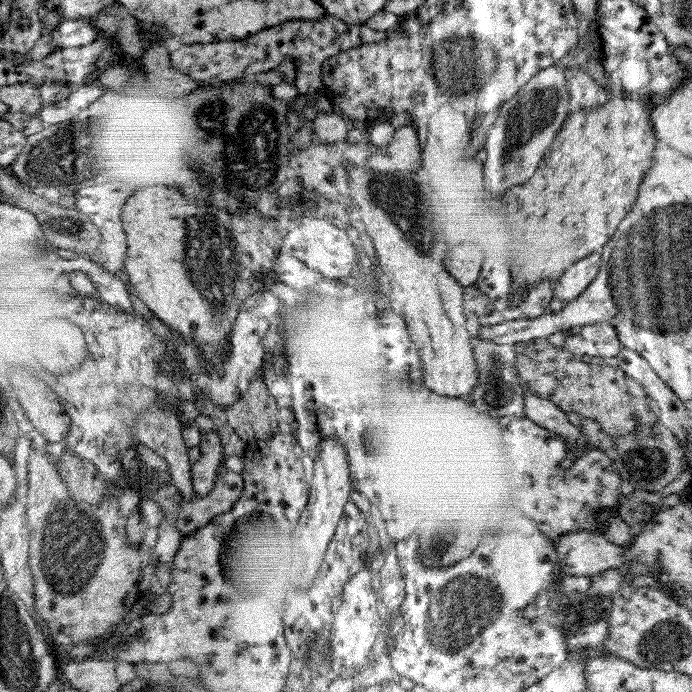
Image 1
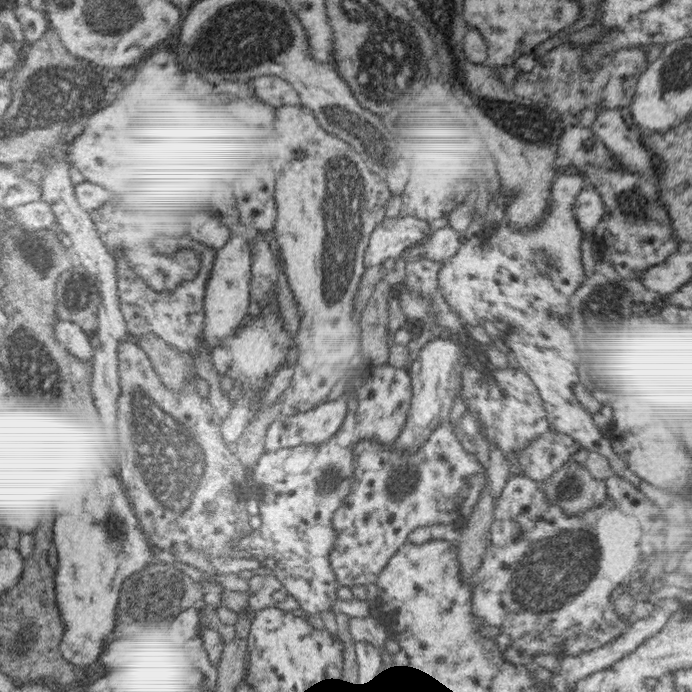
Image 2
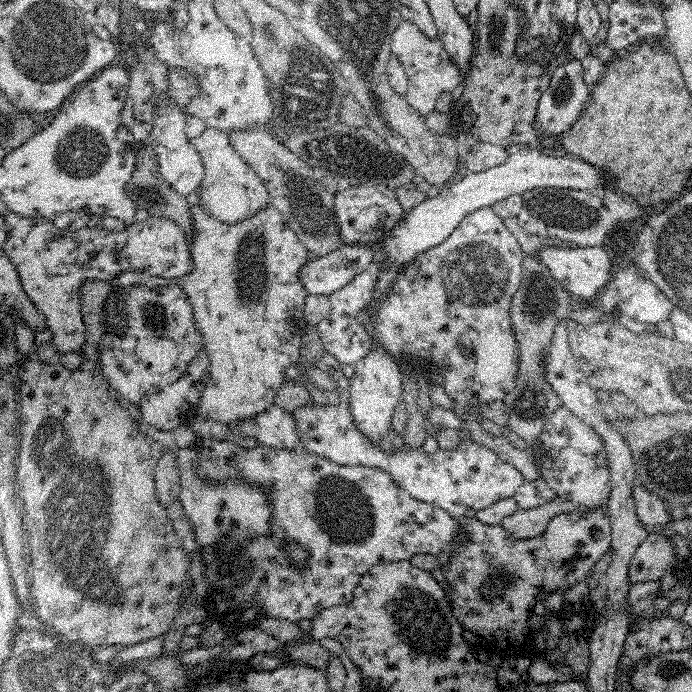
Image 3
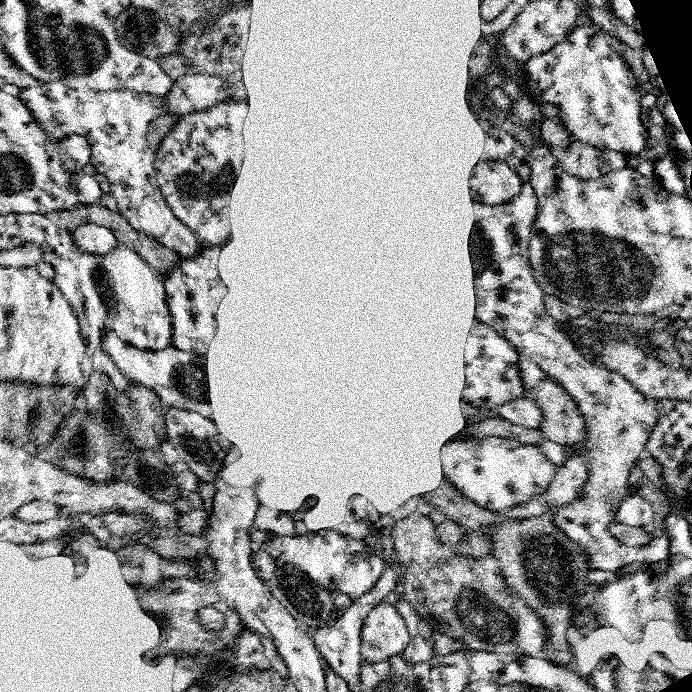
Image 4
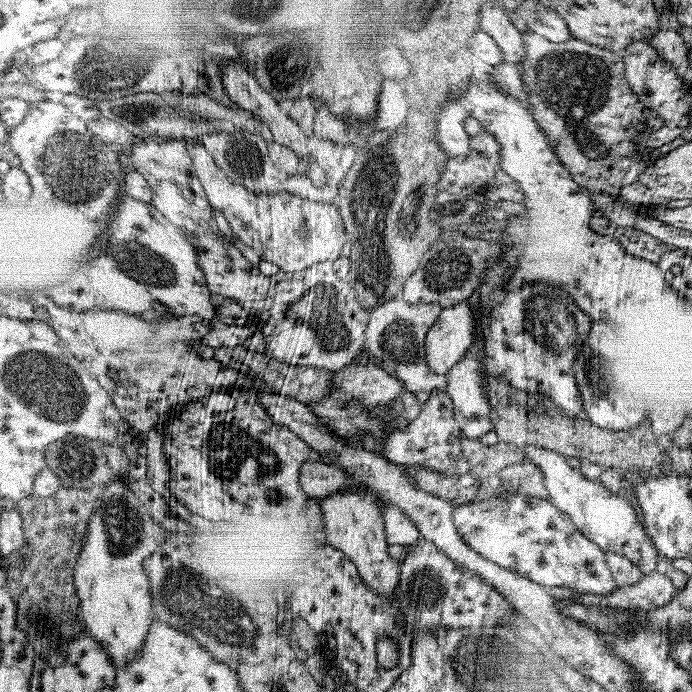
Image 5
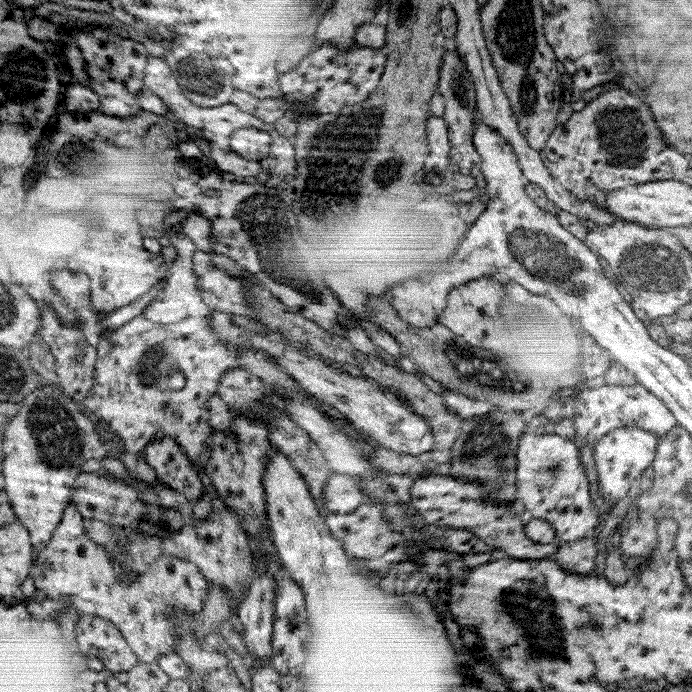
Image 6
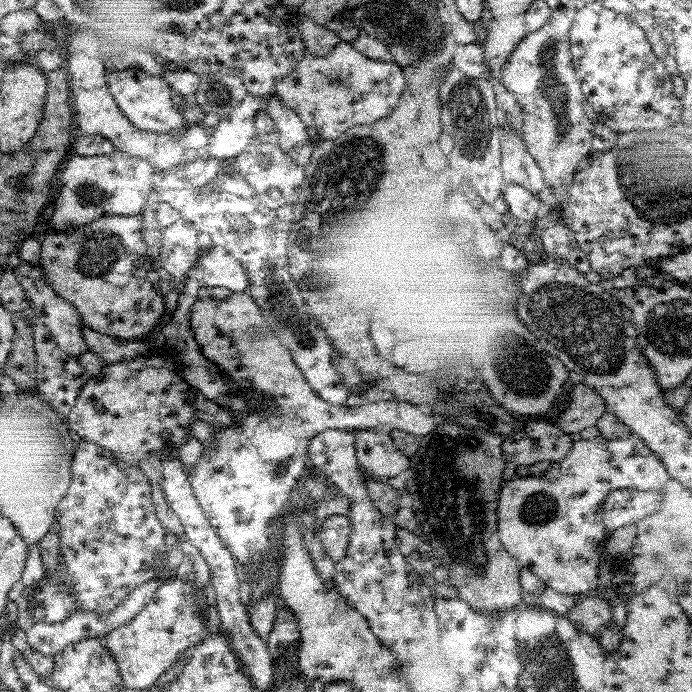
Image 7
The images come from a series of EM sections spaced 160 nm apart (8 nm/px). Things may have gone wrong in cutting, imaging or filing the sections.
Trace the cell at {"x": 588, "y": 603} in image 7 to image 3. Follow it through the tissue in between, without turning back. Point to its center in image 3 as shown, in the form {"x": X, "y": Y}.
{"x": 527, "y": 524}

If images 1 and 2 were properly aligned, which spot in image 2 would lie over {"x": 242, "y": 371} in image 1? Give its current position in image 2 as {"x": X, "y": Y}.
{"x": 356, "y": 292}

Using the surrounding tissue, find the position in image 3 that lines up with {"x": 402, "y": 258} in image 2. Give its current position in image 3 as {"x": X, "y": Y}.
{"x": 327, "y": 293}

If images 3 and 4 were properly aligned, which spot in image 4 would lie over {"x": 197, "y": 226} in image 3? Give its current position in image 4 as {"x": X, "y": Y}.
{"x": 142, "y": 253}

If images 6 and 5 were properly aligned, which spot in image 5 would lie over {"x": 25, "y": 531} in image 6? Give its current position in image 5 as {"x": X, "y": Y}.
{"x": 100, "y": 631}

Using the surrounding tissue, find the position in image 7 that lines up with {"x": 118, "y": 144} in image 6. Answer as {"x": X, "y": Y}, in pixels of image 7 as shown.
{"x": 133, "y": 175}

